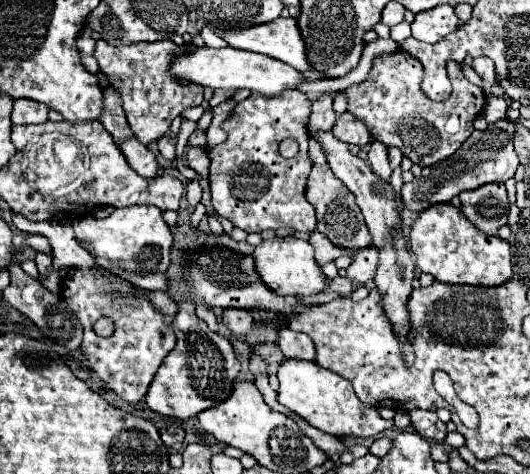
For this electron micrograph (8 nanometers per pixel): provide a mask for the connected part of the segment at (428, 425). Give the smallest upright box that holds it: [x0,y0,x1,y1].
[410,409,448,441]

